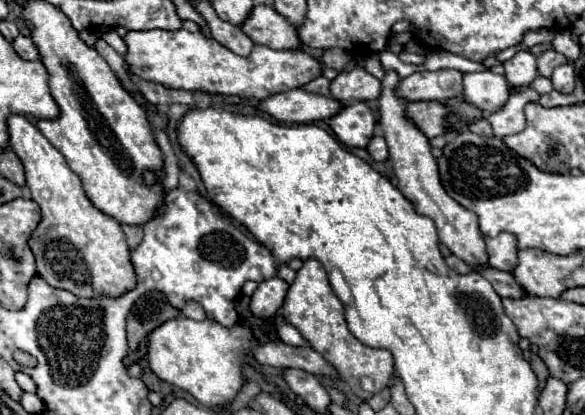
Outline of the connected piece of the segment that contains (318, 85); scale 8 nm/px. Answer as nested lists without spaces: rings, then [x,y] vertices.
[[[318,77],[318,79],[310,81],[308,85],[304,85],[304,89],[306,89],[306,91],[310,91],[310,93],[328,95],[328,93],[330,93],[330,79],[326,79],[326,77]]]

